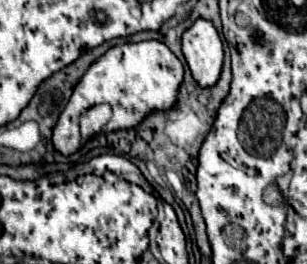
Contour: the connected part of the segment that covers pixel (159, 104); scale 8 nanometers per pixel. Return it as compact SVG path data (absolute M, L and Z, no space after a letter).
M142 41L142 43L124 43L116 45L110 51L106 51L90 69L84 73L84 77L74 87L74 93L60 113L60 119L52 133L52 145L62 155L72 155L80 149L82 137L80 137L80 115L86 113L90 107L108 103L112 107L114 119L112 123L116 129L132 129L140 125L150 113L154 111L168 111L176 105L178 87L184 77L184 67L178 61L178 57L160 41Z

